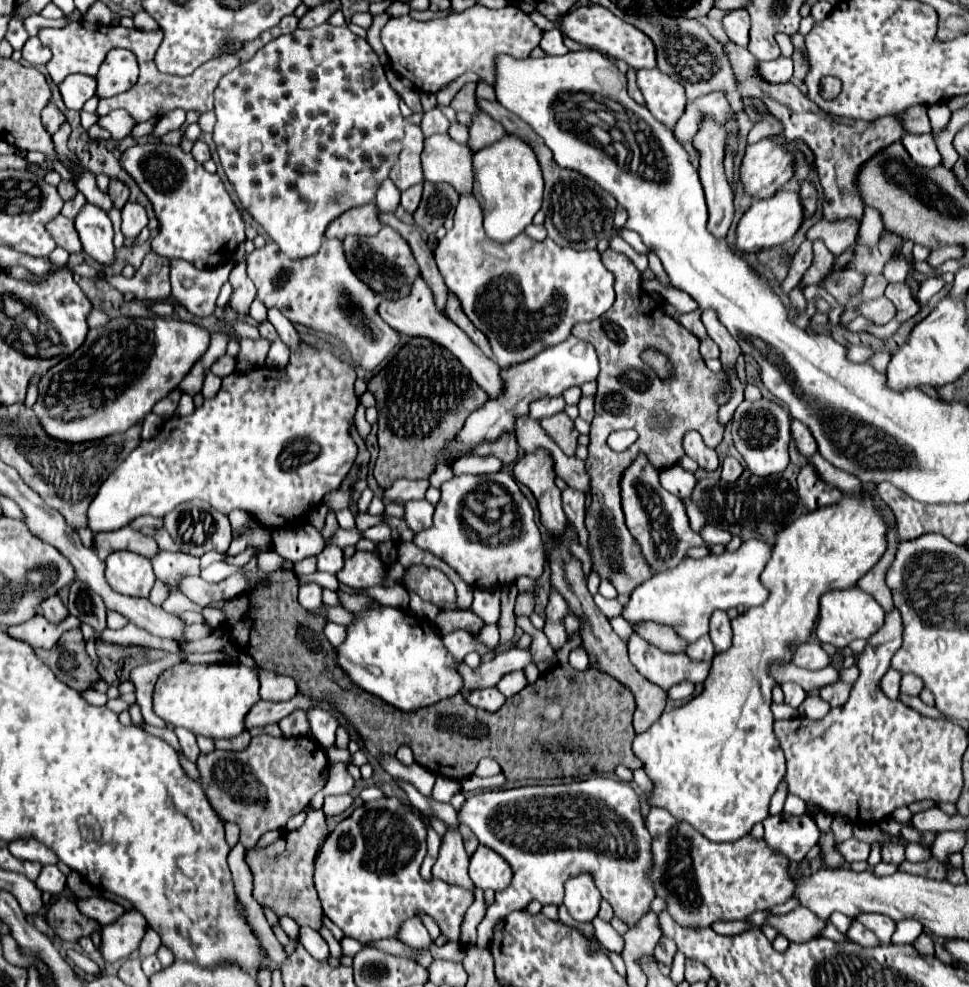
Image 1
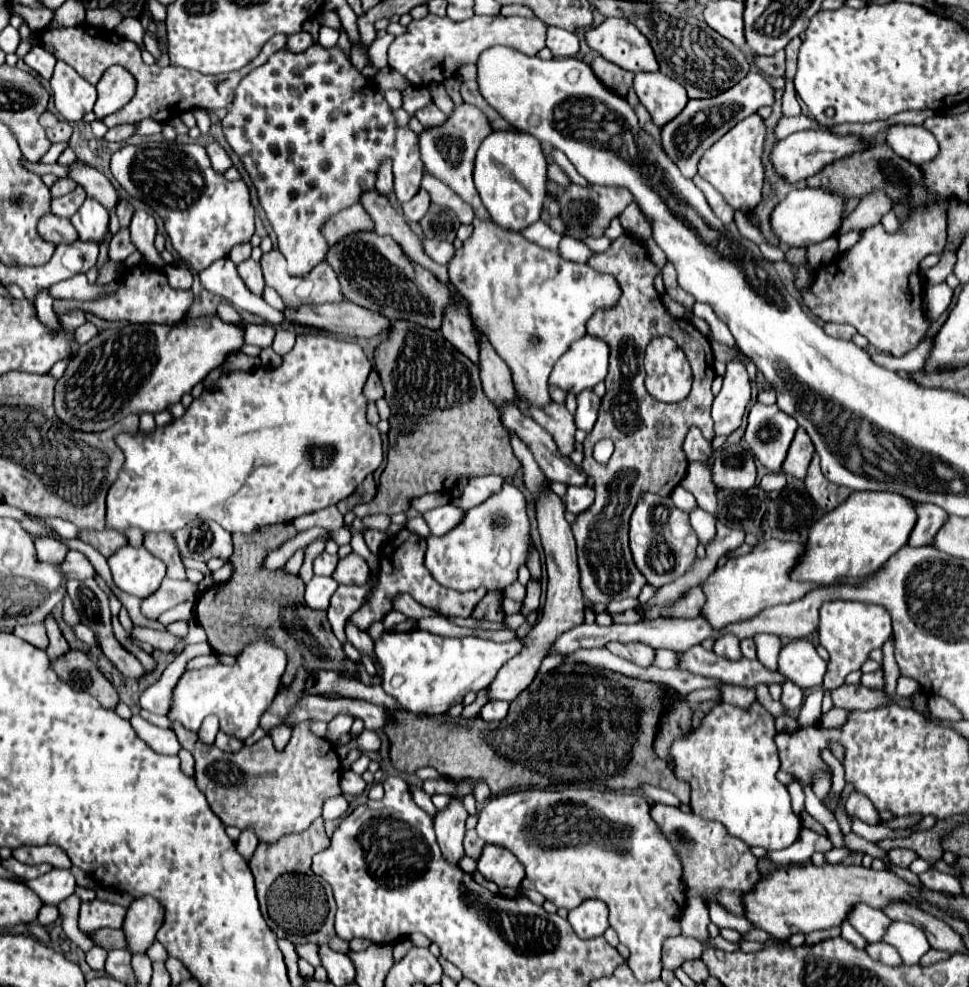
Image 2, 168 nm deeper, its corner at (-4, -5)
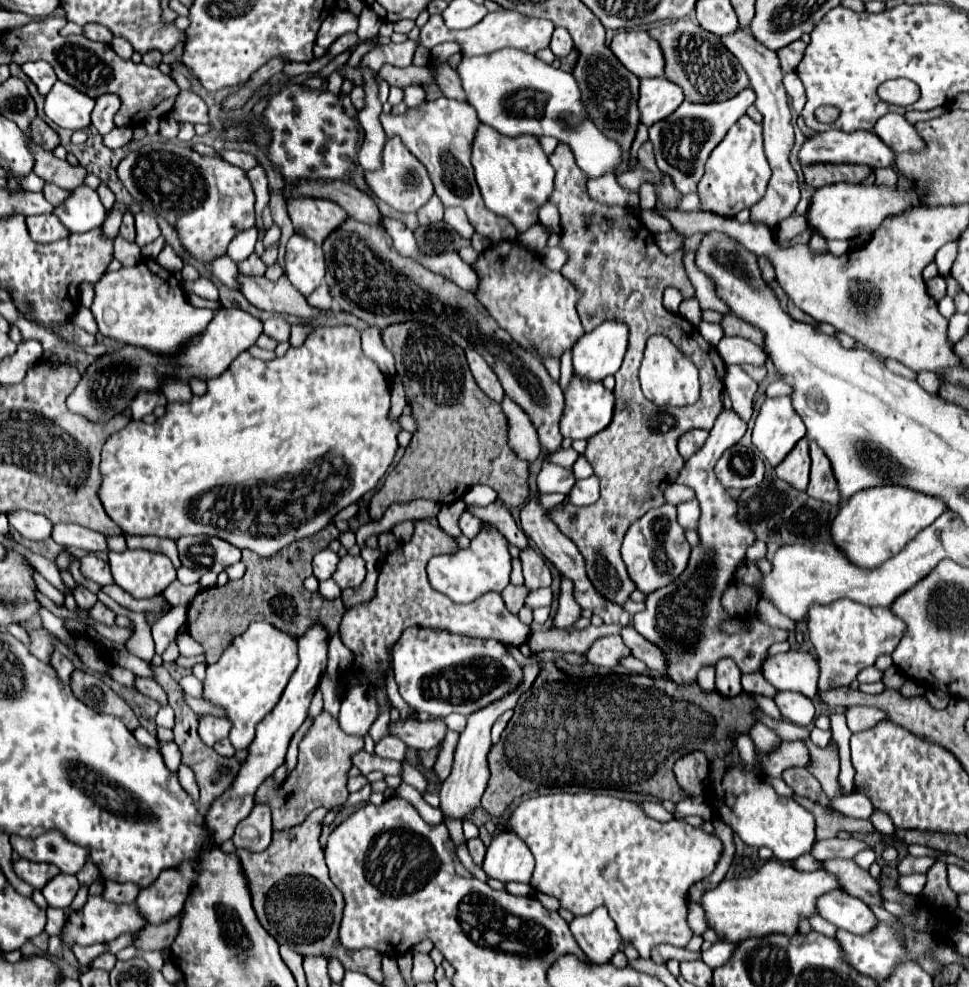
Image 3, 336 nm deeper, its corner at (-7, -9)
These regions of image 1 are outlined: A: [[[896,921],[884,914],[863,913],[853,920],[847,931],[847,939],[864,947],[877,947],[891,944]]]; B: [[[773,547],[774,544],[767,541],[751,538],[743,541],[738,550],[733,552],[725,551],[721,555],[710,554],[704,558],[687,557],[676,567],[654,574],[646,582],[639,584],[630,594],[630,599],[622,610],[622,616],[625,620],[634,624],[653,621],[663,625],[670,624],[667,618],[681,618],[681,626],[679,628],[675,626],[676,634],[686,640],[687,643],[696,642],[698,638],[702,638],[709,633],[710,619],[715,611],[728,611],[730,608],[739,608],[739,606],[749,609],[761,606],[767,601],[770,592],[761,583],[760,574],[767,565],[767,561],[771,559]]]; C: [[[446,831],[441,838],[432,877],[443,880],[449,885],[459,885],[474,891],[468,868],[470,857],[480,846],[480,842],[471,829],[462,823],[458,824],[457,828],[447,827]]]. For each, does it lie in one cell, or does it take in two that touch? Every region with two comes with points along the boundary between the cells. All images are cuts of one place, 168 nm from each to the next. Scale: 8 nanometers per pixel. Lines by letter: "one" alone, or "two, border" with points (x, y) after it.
A: two, border (856, 918), (874, 934), (881, 944)
B: one
C: two, border (457, 827), (463, 847), (469, 857)

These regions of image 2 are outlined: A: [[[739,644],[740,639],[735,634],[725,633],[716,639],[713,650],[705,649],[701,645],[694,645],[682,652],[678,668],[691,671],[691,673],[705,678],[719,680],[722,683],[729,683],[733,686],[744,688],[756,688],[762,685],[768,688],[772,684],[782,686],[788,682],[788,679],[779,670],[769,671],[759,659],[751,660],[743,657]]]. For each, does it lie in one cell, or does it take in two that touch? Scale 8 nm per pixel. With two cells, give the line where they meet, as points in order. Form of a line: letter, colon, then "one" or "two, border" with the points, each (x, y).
A: two, border (712, 651), (731, 659), (743, 657)

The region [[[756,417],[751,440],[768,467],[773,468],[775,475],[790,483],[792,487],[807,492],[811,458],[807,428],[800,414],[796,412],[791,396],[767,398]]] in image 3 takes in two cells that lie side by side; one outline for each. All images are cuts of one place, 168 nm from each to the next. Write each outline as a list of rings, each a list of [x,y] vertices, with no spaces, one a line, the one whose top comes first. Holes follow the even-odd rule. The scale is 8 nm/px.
[[[791,396],[767,398],[759,409],[751,440],[757,452],[766,461],[766,465],[775,468],[791,454],[792,450],[795,450],[800,439],[807,438],[807,428],[800,414],[796,412]]]
[[[800,439],[795,450],[787,455],[778,466],[773,468],[775,475],[790,483],[792,487],[807,492],[809,485],[809,472],[811,470],[811,458],[809,455],[809,440]]]

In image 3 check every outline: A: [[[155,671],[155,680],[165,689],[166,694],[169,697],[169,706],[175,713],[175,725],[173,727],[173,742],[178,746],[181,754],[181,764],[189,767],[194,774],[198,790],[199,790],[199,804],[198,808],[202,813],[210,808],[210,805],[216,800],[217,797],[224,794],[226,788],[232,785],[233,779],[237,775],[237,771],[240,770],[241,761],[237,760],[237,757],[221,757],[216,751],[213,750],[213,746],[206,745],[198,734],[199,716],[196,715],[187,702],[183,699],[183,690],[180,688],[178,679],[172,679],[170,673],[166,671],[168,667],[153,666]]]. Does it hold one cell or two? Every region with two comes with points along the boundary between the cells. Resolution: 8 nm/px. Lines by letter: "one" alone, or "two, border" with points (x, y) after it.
A: one

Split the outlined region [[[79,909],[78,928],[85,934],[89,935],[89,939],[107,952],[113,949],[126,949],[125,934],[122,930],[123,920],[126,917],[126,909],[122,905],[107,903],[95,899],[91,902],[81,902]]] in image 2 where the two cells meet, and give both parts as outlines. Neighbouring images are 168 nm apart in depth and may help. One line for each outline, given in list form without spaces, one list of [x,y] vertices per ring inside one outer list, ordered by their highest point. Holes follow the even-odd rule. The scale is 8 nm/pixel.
[[[97,899],[81,902],[80,908],[78,928],[85,934],[102,928],[120,929],[126,917],[126,909],[122,905]]]
[[[102,928],[98,931],[88,933],[89,939],[107,952],[113,949],[126,949],[125,934],[122,928]]]

